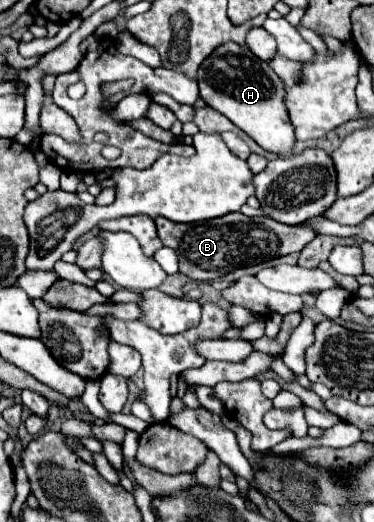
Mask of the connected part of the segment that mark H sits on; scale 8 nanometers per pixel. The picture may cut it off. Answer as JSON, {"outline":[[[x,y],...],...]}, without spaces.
{"outline":[[[223,43],[201,63],[197,81],[201,99],[245,131],[259,147],[277,155],[289,155],[293,151],[297,139],[285,107],[285,83],[271,71],[267,61],[261,61],[247,47]]]}

